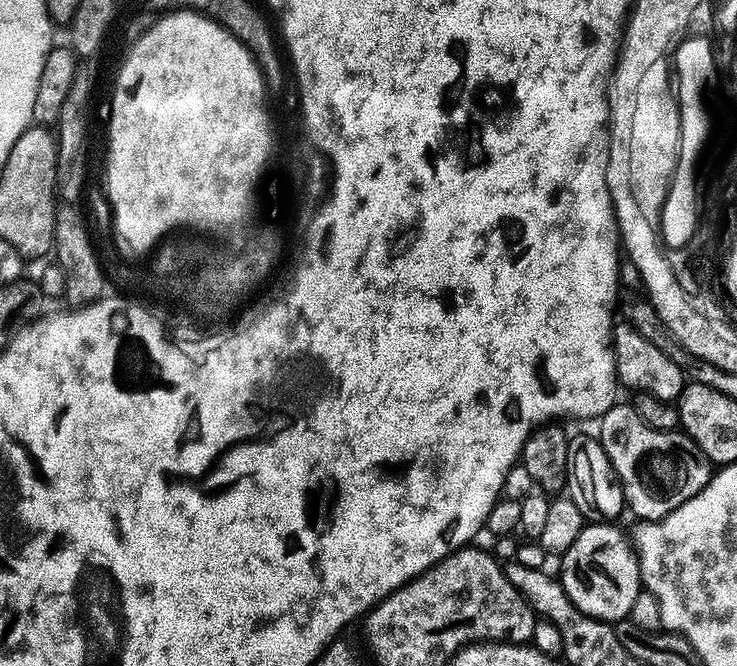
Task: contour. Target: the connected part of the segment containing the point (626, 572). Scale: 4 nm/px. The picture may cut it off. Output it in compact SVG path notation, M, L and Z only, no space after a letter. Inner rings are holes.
M588 522L585 523L582 534L574 538L574 546L562 554L564 560L560 564L558 579L566 594L588 616L593 616L595 620L605 622L615 622L618 620L629 619L631 606L642 590L640 583L640 563L636 560L636 554L629 537L624 536L616 529L617 525L612 522Z

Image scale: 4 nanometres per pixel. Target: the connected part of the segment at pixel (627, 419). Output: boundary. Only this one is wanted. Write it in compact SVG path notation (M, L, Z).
M623 402L613 404L609 412L599 417L598 424L598 439L624 488L627 511L640 516L636 518L641 521L661 520L708 485L713 465L683 431L654 430L654 426L642 422L631 403Z

